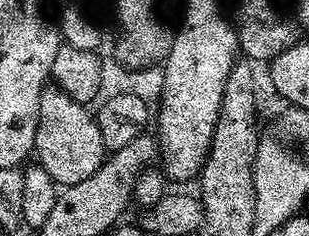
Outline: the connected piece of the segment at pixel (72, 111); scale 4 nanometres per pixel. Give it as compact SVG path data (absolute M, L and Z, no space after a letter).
M51 84L41 95L39 105L39 123L33 151L38 165L49 172L55 185L66 188L73 184L81 184L81 180L89 180L108 157L107 145L101 140L101 128L96 115L91 114L86 105L73 100L58 86Z

